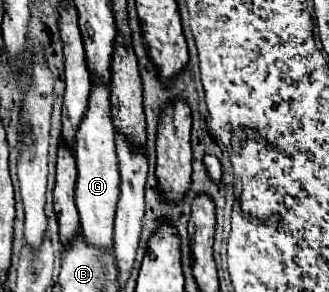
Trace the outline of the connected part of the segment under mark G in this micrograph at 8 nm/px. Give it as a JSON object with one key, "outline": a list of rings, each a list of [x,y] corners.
{"outline":[[[91,89],[87,113],[75,133],[75,159],[77,159],[77,189],[75,203],[81,217],[83,235],[89,245],[99,249],[113,247],[113,219],[119,197],[119,165],[115,153],[115,127],[111,121],[109,89]]]}

